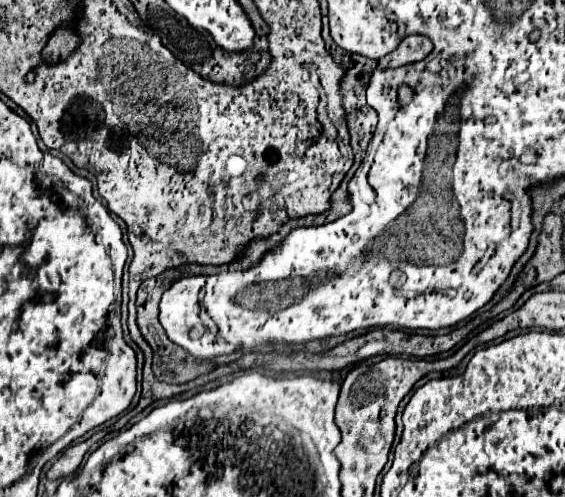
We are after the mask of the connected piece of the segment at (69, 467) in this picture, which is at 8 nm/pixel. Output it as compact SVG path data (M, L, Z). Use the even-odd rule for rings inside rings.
M90 437L88 441L70 445L70 447L58 457L58 461L48 469L48 473L46 473L48 481L54 481L54 479L60 479L60 477L72 475L72 473L78 469L78 465L82 463L84 453L86 453L94 443L96 443L96 437Z

